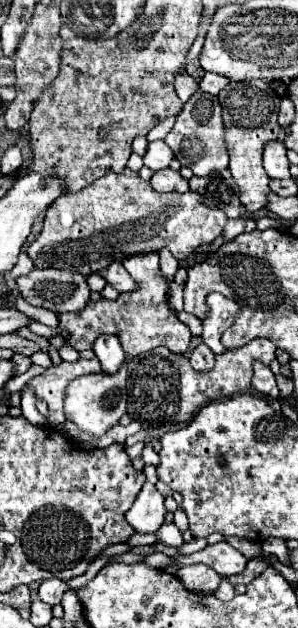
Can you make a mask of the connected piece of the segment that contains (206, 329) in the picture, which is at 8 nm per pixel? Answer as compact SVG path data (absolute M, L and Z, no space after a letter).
M211 293L207 297L207 305L211 309L211 315L203 319L203 343L215 353L225 353L227 347L221 345L221 333L233 325L233 321L239 315L239 305L233 299L223 297L221 293Z

